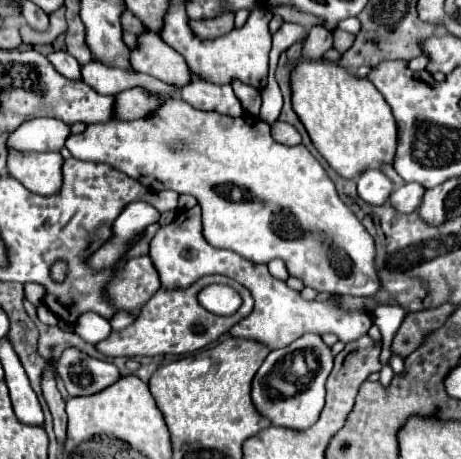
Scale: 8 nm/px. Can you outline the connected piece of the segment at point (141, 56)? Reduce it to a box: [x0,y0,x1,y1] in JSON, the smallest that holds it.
[129,32,191,88]

